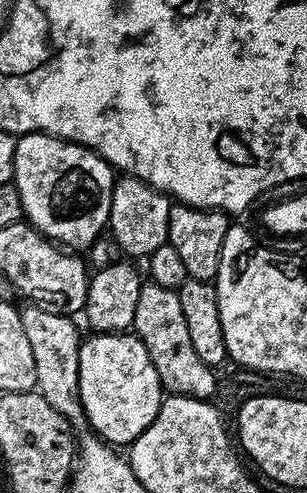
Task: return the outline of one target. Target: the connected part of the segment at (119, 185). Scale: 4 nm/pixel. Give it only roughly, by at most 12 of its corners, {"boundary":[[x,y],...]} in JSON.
{"boundary":[[138,177],[114,182],[109,236],[127,258],[168,242],[172,201]]}

